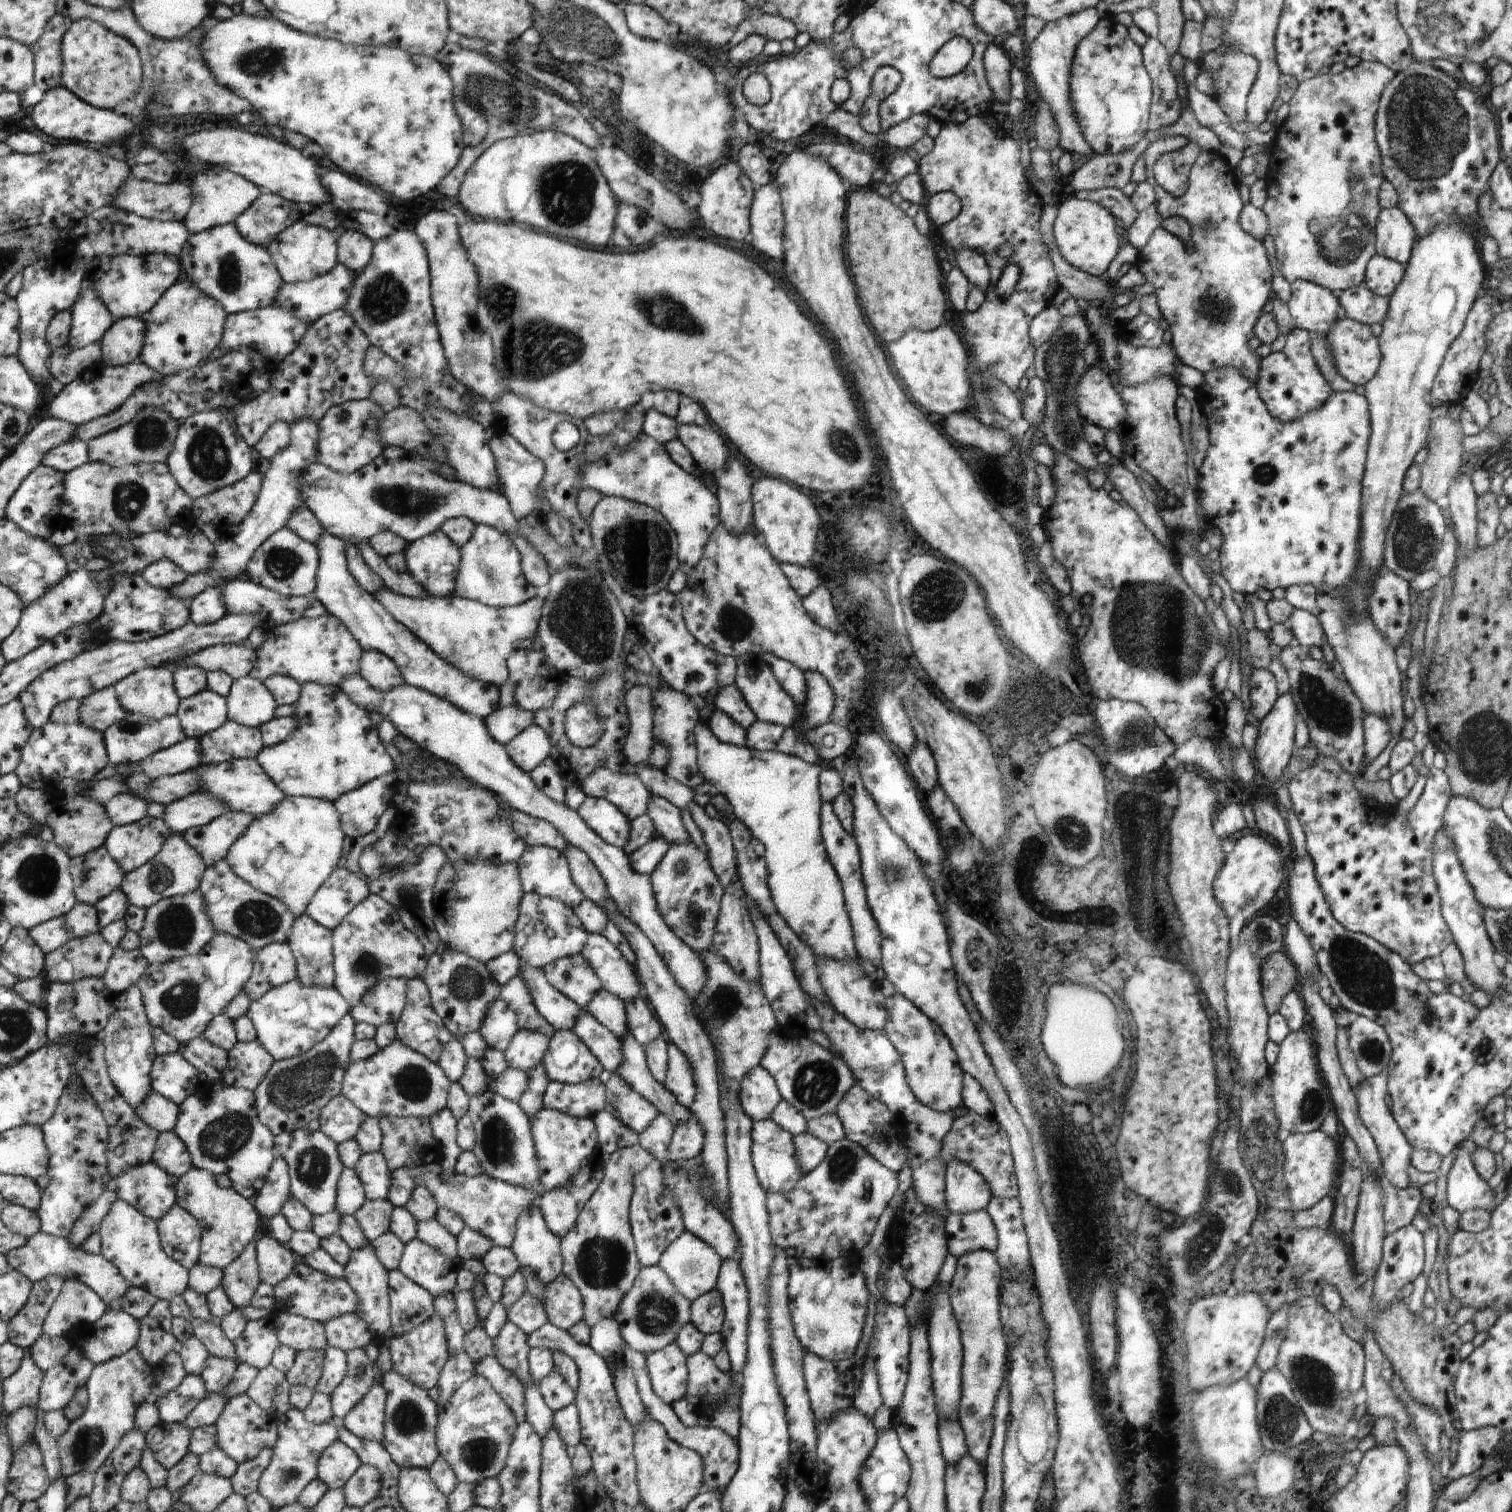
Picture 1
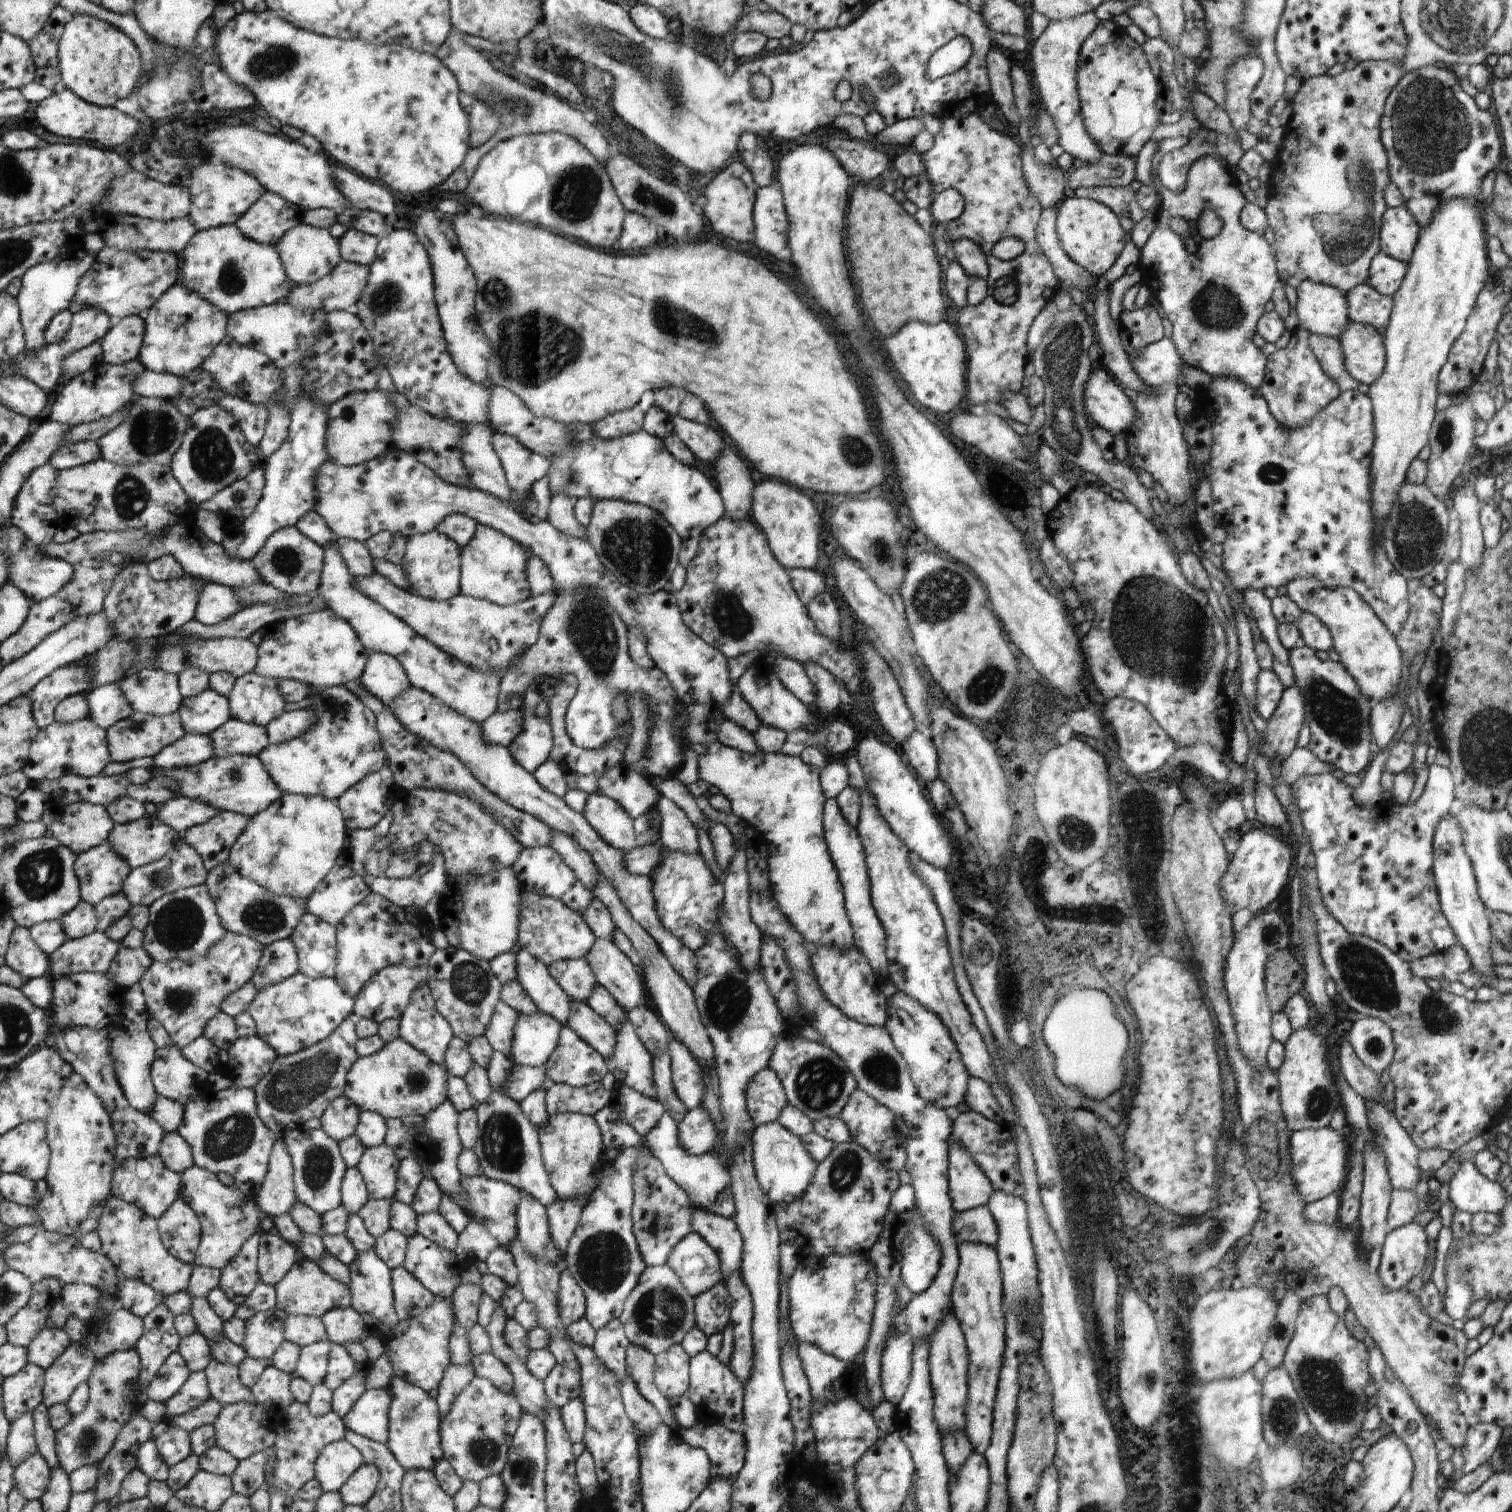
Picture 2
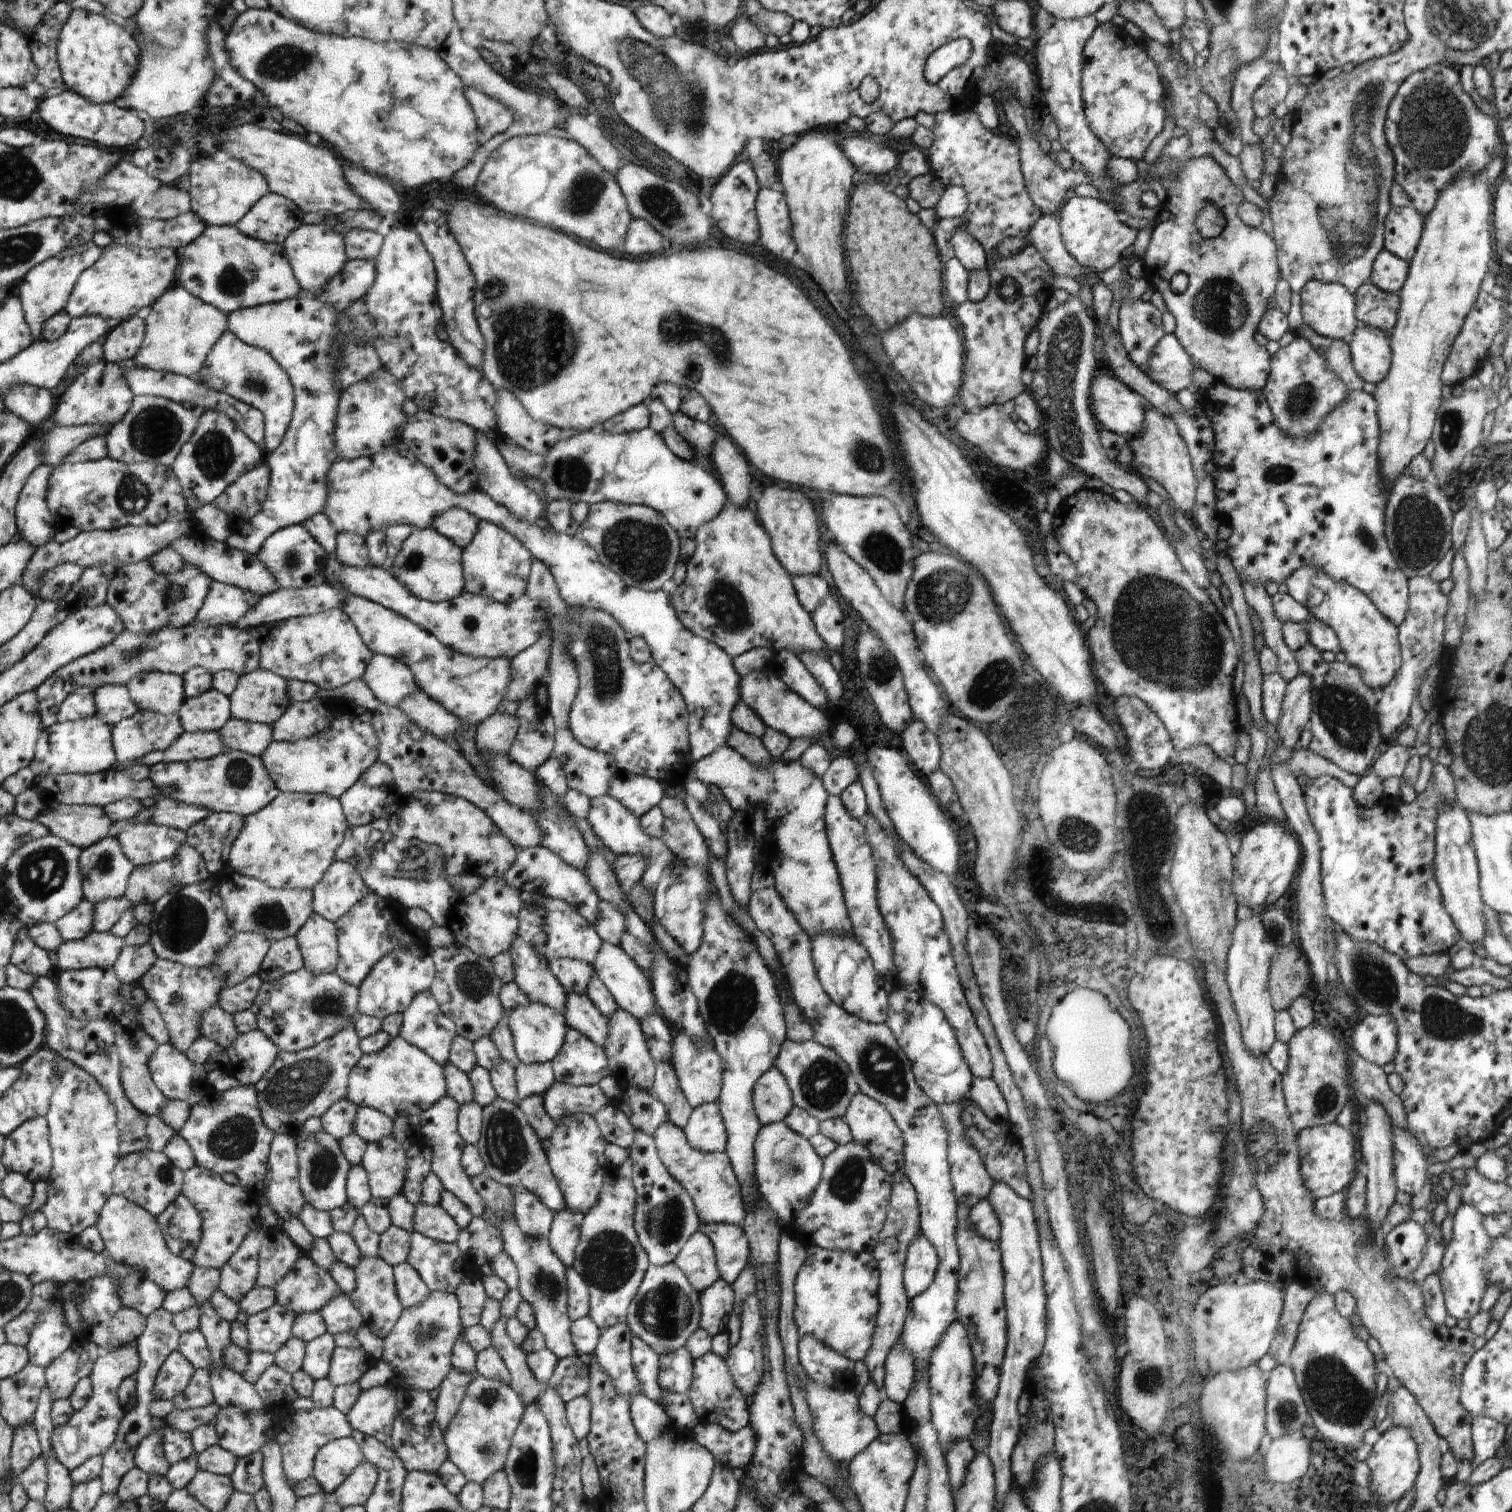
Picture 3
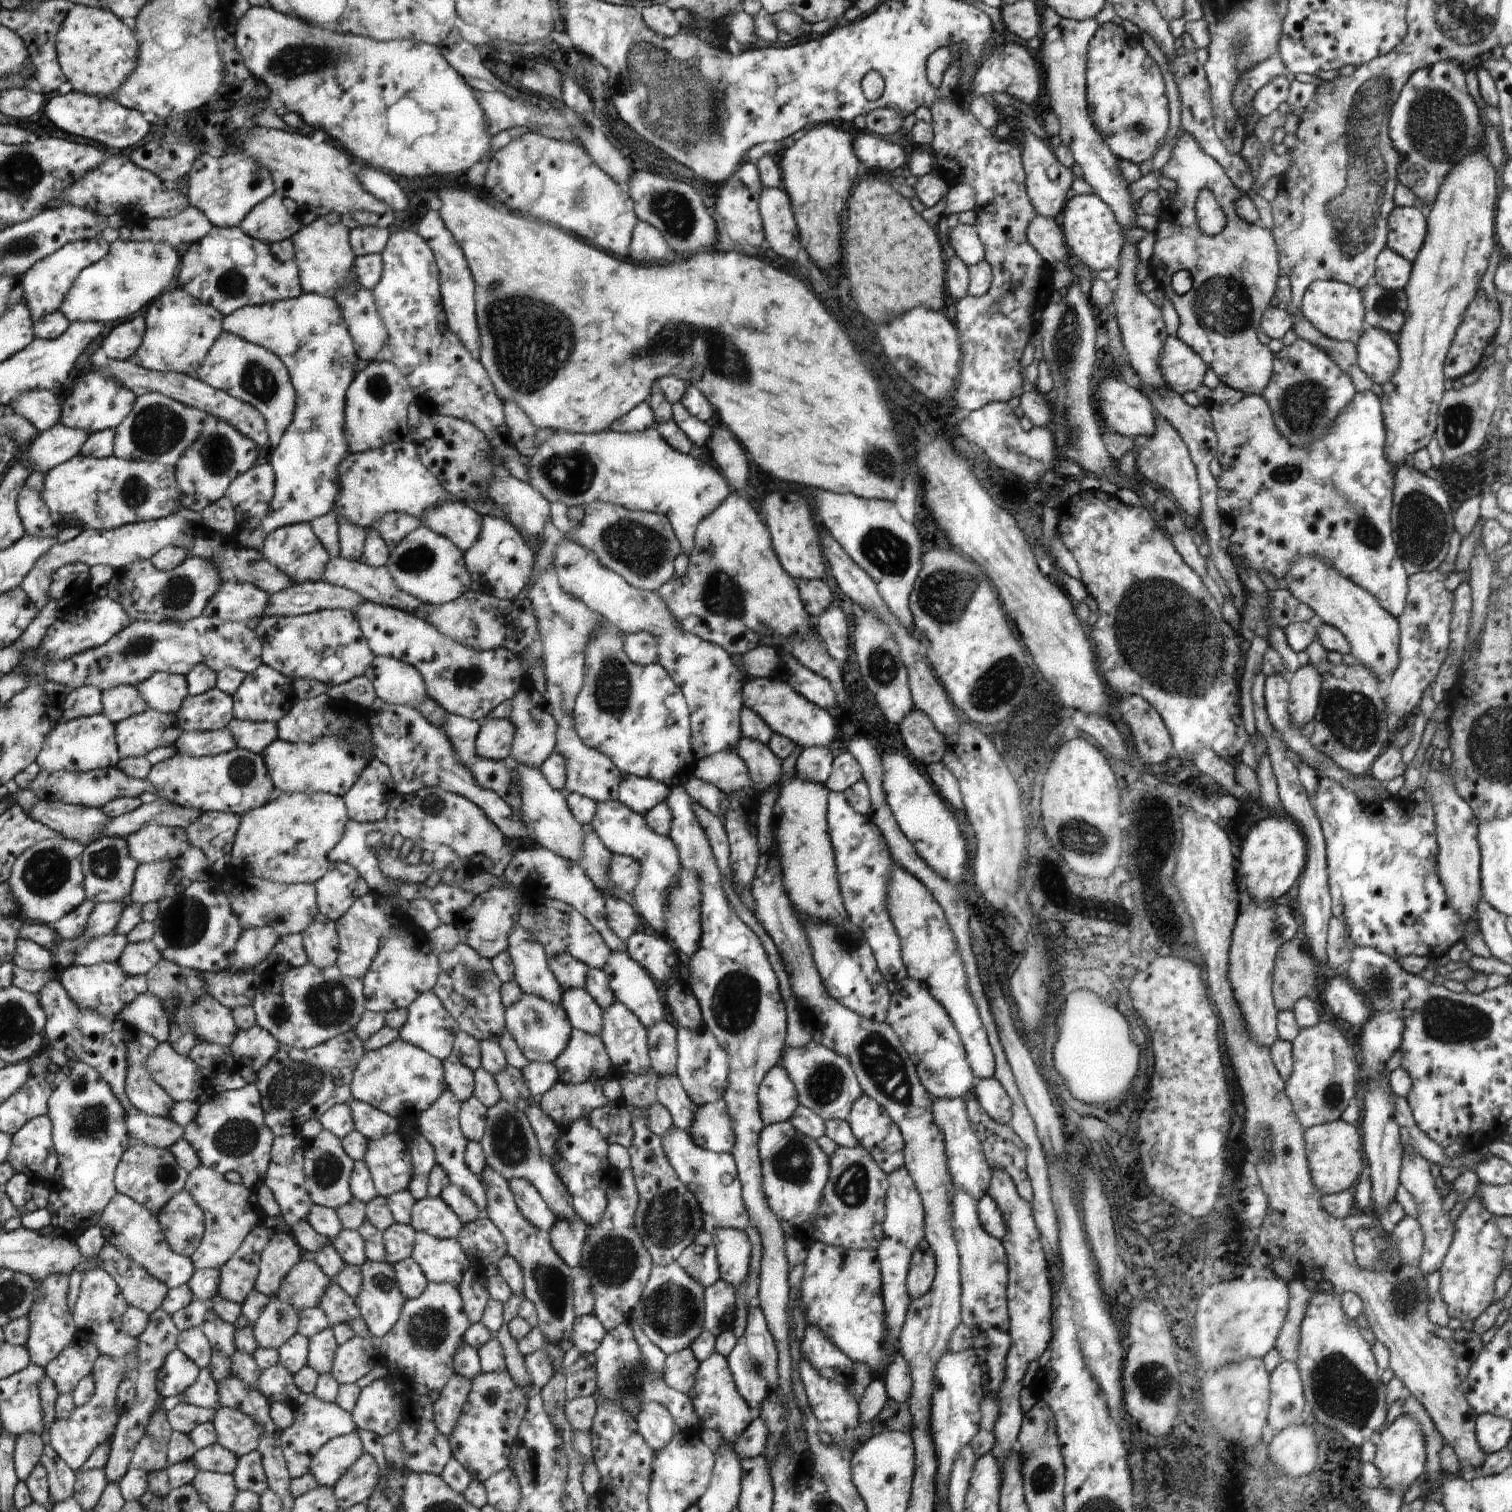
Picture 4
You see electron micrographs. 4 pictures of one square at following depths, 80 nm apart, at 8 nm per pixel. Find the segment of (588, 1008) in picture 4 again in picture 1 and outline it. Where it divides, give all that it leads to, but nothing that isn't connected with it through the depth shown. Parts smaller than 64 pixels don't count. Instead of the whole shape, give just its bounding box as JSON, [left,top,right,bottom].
[573,1009,622,1073]

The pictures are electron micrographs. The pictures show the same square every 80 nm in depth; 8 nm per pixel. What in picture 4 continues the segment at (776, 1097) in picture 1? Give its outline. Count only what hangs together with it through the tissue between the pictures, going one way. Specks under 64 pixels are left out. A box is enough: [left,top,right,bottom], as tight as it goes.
[757,1065,799,1125]

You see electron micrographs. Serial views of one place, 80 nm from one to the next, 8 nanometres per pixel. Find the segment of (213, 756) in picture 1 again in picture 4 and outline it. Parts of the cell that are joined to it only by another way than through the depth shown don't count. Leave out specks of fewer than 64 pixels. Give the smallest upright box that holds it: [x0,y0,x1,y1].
[227,718,277,756]

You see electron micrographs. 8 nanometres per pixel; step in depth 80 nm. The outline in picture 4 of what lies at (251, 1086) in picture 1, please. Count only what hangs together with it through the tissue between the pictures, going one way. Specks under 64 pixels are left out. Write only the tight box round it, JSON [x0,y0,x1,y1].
[229,1026,279,1083]

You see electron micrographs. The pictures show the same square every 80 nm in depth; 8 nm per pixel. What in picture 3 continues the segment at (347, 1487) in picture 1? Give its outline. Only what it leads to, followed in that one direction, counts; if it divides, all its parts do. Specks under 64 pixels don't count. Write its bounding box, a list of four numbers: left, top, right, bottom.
[334,1460,378,1507]

